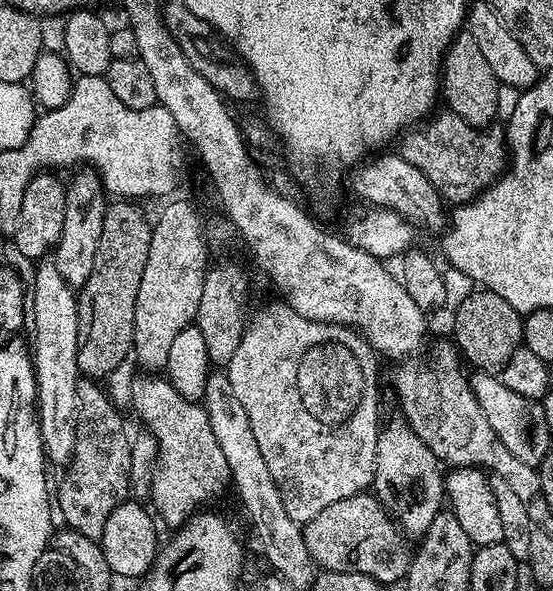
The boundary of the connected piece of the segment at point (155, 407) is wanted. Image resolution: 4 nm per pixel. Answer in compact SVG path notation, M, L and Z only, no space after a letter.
M147 372L142 375L144 378L135 378L131 382L131 402L135 405L135 410L139 413L139 418L144 422L146 433L151 434L155 438L155 453L157 455L155 460L155 465L149 475L149 487L151 486L151 502L150 505L154 507L157 511L159 509L158 517L161 519L163 517L163 522L170 528L178 528L191 517L192 514L196 513L197 508L202 502L211 502L214 498L219 498L223 493L228 492L229 487L232 485L231 474L229 464L225 462L225 455L221 452L221 447L217 444L217 439L213 436L213 430L209 424L209 416L206 415L204 407L200 405L199 402L194 402L193 400L185 400L185 396L181 396L181 392L177 392L177 388L173 388L173 384L167 381L166 377L156 376L154 373Z

